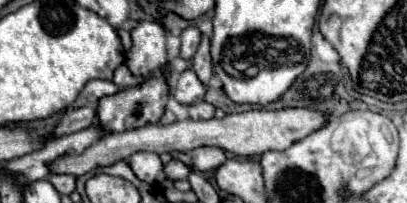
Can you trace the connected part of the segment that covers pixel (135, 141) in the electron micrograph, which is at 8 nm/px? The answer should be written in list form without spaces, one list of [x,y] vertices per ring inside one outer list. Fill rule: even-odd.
[[[288,107],[278,111],[244,111],[244,113],[232,113],[222,119],[208,119],[208,121],[176,121],[172,125],[144,125],[140,129],[122,131],[122,133],[108,133],[96,145],[90,145],[82,155],[64,155],[56,159],[50,169],[52,173],[70,173],[70,175],[84,175],[96,165],[110,165],[118,159],[128,159],[136,151],[152,151],[152,153],[164,153],[164,151],[182,151],[188,153],[198,147],[220,147],[224,151],[230,151],[238,157],[256,157],[266,151],[284,151],[296,141],[302,141],[308,137],[308,133],[314,133],[316,129],[322,129],[328,123],[328,115],[316,109],[308,107]]]

